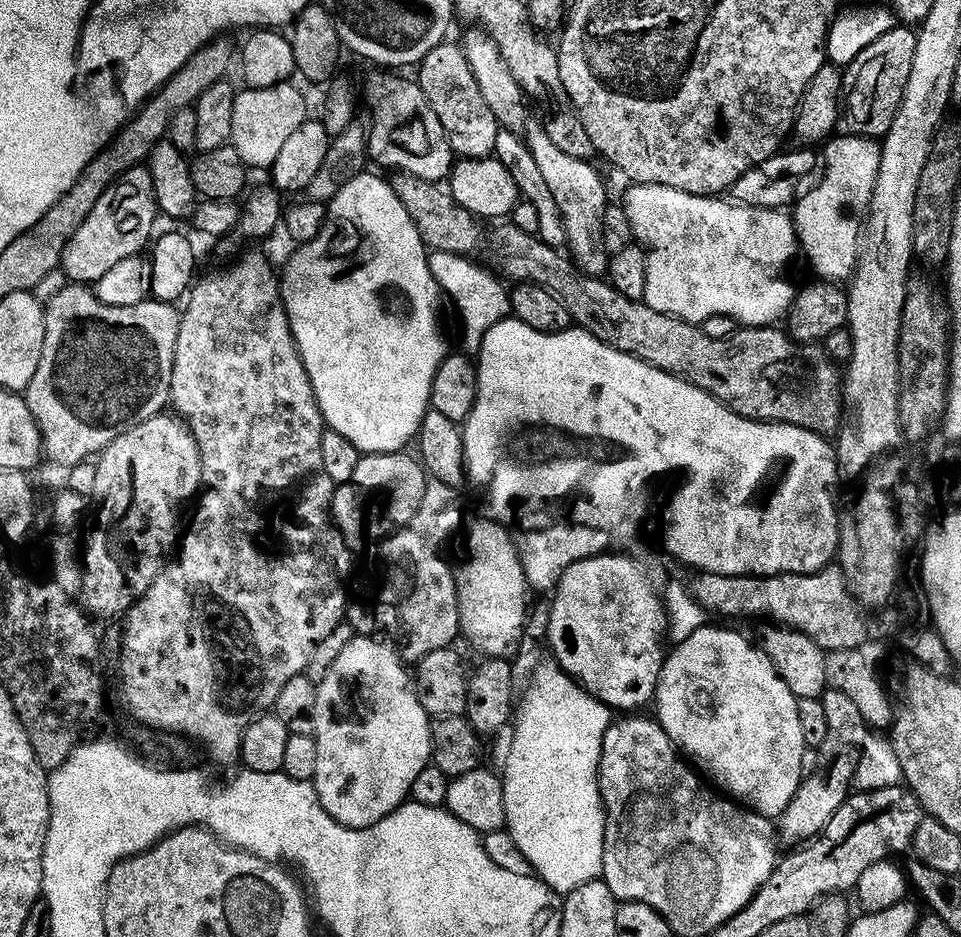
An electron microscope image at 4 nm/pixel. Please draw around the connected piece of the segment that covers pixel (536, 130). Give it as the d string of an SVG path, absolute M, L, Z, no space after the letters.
M532 118L525 123L526 150L533 156L537 170L540 171L550 189L565 228L566 245L569 257L580 271L588 276L603 277L607 273L610 253L602 242L601 216L608 205L606 188L588 160L573 158L565 154L550 141L542 130L539 120Z

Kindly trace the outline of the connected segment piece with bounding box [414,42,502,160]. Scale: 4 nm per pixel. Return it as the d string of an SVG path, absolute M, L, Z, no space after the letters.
M433 43L432 49L421 58L415 69L414 79L419 84L434 118L442 124L448 144L457 157L470 160L483 160L491 157L496 151L496 139L502 135L500 125L486 106L484 89L481 81L468 69L468 60L456 44Z

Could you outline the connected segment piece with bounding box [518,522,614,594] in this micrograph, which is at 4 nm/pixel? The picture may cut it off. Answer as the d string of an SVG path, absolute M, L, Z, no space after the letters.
M555 524L552 528L533 528L519 537L518 547L520 549L520 560L526 570L526 578L533 589L536 588L545 594L551 593L560 575L574 562L582 562L582 558L600 556L613 547L613 533L606 530L598 530L581 524Z

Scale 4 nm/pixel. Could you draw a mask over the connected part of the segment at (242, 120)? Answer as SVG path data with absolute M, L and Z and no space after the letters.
M283 82L268 88L245 87L237 91L234 98L234 118L232 119L231 144L238 150L245 165L267 169L278 158L286 138L306 119L304 96L292 85Z

